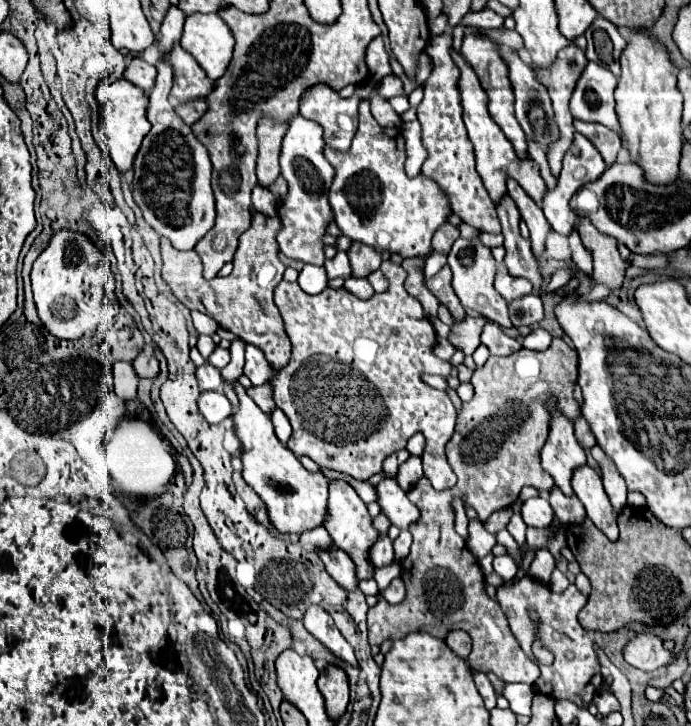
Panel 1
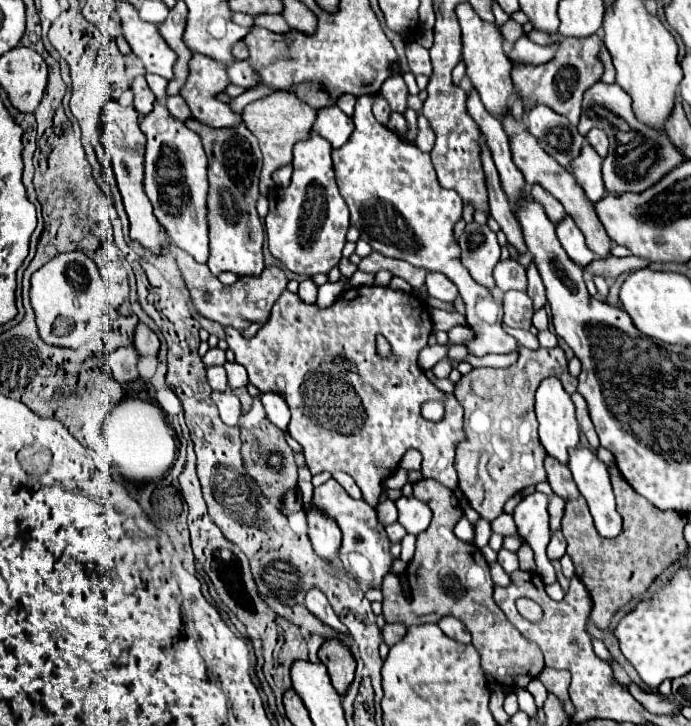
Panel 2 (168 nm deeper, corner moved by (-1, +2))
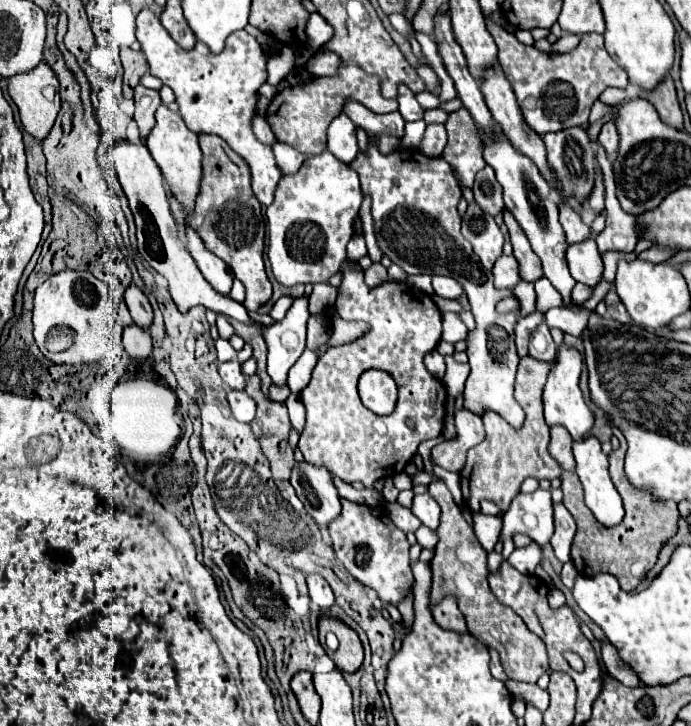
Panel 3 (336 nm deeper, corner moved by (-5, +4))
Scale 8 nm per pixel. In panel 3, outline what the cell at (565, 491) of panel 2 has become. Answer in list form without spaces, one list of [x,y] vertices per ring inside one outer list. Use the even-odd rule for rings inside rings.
[[[552,425],[552,441],[550,441],[550,453],[556,457],[560,467],[564,471],[574,471],[574,457],[572,457],[572,443],[574,439],[562,425]]]

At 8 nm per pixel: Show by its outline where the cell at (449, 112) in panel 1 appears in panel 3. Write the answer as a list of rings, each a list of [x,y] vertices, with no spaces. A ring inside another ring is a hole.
[[[462,107],[460,111],[450,113],[446,131],[448,145],[444,149],[444,159],[460,175],[462,183],[466,187],[472,187],[476,173],[486,165],[480,153],[480,141],[476,141],[476,123]]]

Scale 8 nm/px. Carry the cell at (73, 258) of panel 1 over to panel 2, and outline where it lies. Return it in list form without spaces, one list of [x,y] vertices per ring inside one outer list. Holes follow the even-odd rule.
[[[84,251],[58,253],[54,259],[50,259],[46,265],[42,265],[32,275],[32,289],[30,289],[30,301],[32,301],[32,307],[36,313],[36,325],[38,325],[40,337],[48,345],[68,347],[68,349],[78,349],[80,345],[94,339],[96,331],[102,331],[102,327],[106,325],[106,307],[100,297],[102,285],[104,285],[104,281],[102,281],[98,265]]]

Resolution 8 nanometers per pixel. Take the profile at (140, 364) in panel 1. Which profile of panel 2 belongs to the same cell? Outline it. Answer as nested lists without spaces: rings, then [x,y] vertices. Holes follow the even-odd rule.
[[[138,323],[136,327],[136,335],[134,335],[134,349],[138,351],[140,357],[146,357],[146,355],[158,355],[158,349],[160,349],[160,341],[158,337],[142,323]]]

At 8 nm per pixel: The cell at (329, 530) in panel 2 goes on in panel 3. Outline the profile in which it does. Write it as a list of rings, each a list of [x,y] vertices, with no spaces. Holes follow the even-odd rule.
[[[308,461],[296,463],[292,467],[290,483],[310,517],[322,529],[340,515],[340,497],[332,483],[332,473],[324,465],[312,465]]]

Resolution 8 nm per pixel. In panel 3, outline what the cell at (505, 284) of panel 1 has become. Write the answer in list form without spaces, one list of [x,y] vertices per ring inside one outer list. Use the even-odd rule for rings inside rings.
[[[502,255],[492,267],[492,275],[498,289],[512,289],[520,281],[518,261],[512,255]]]

